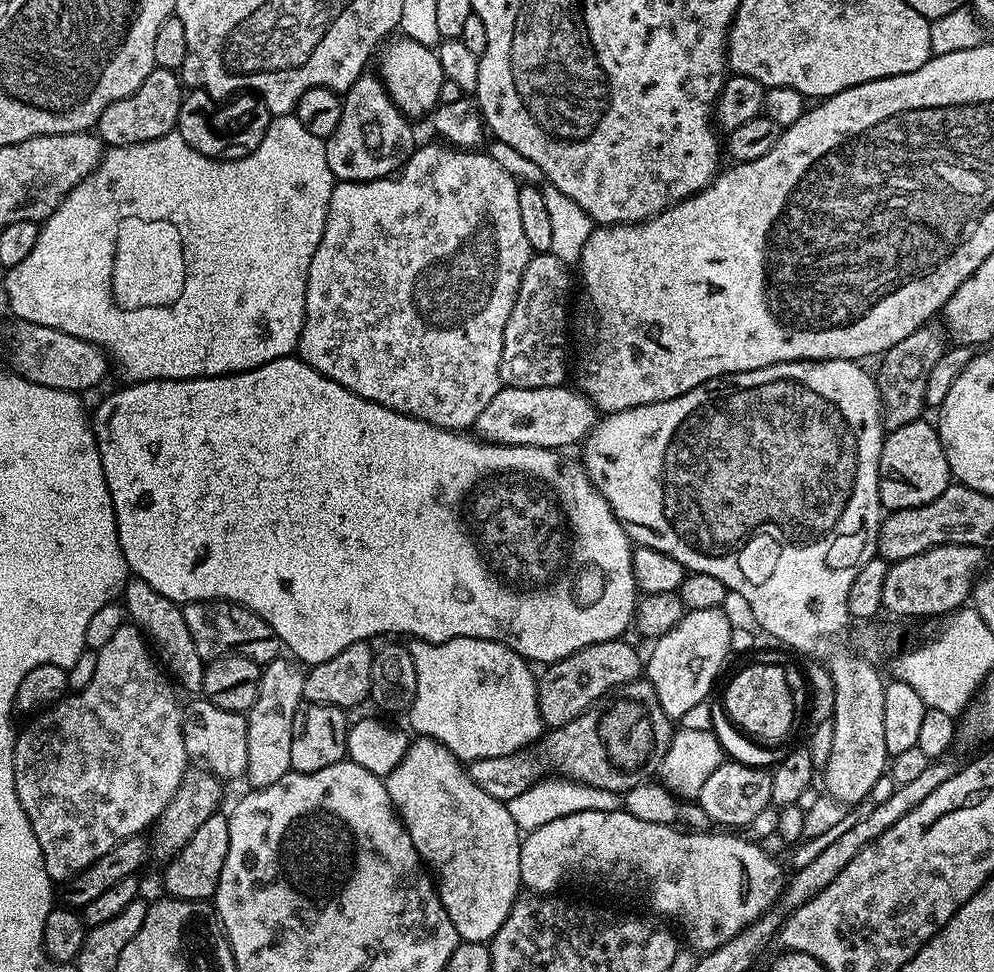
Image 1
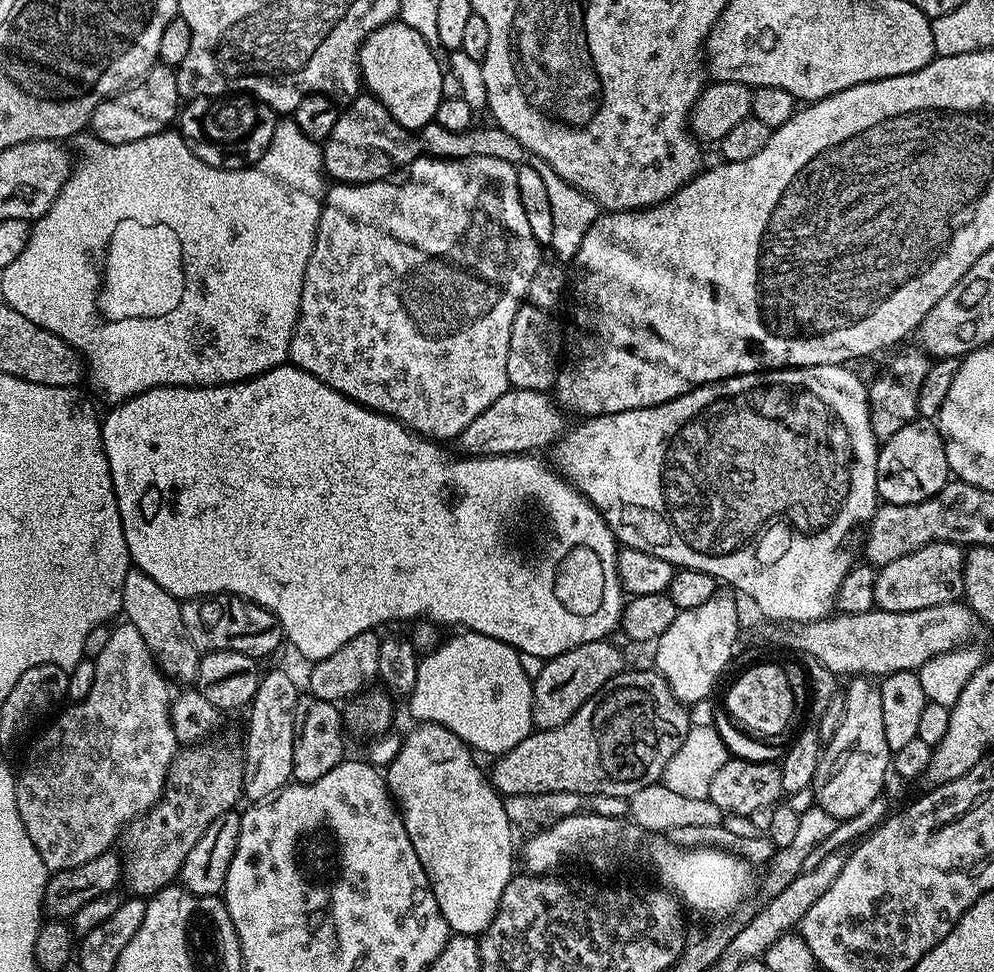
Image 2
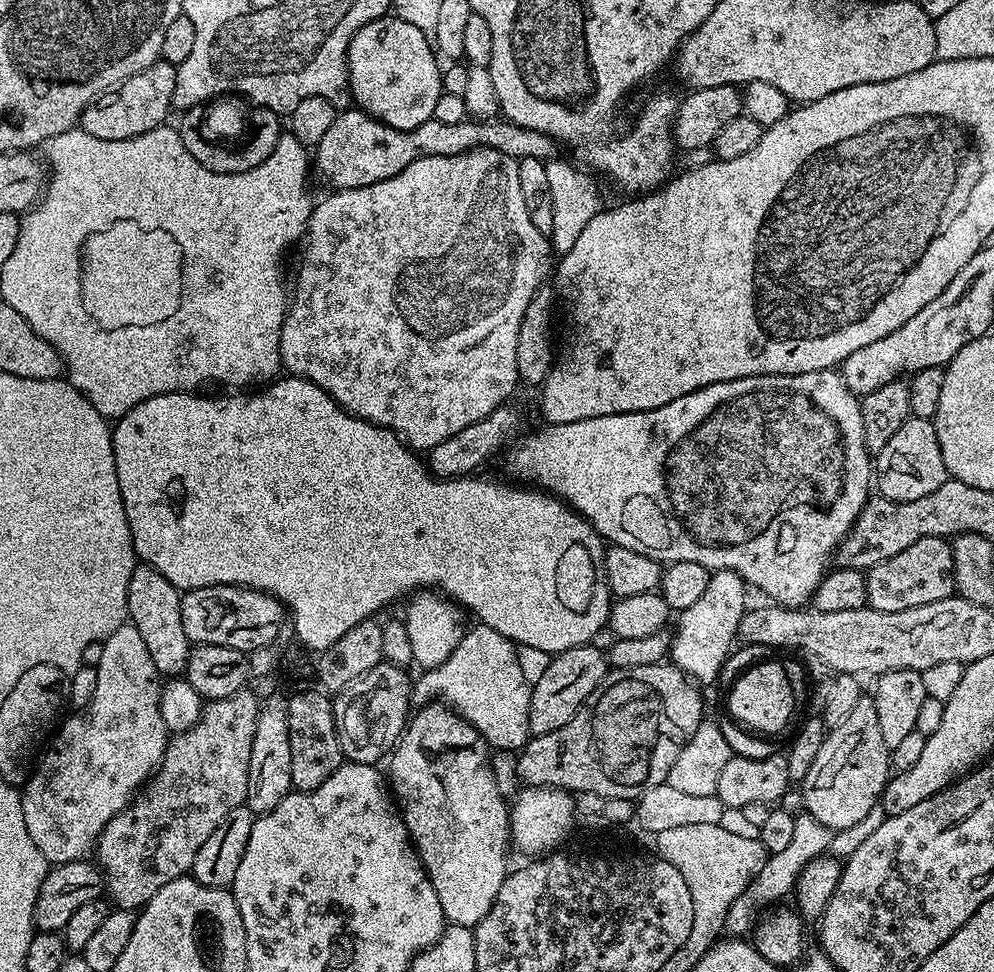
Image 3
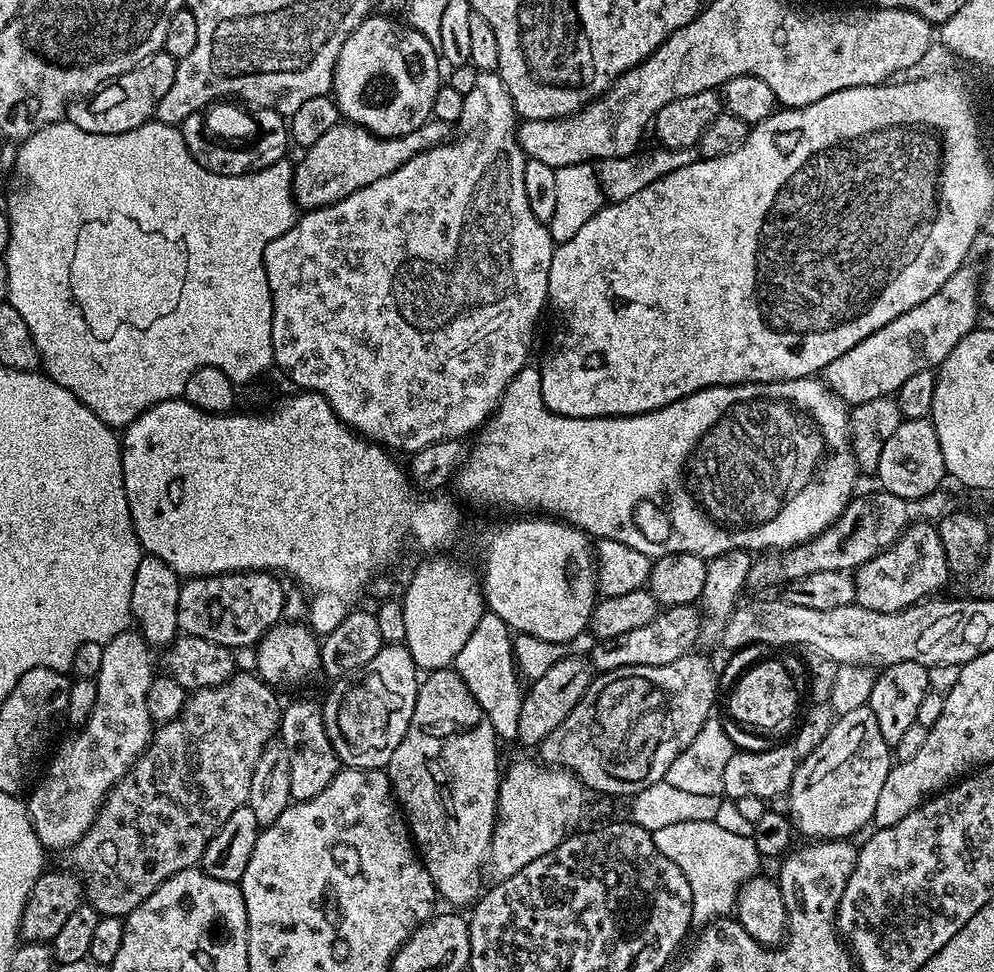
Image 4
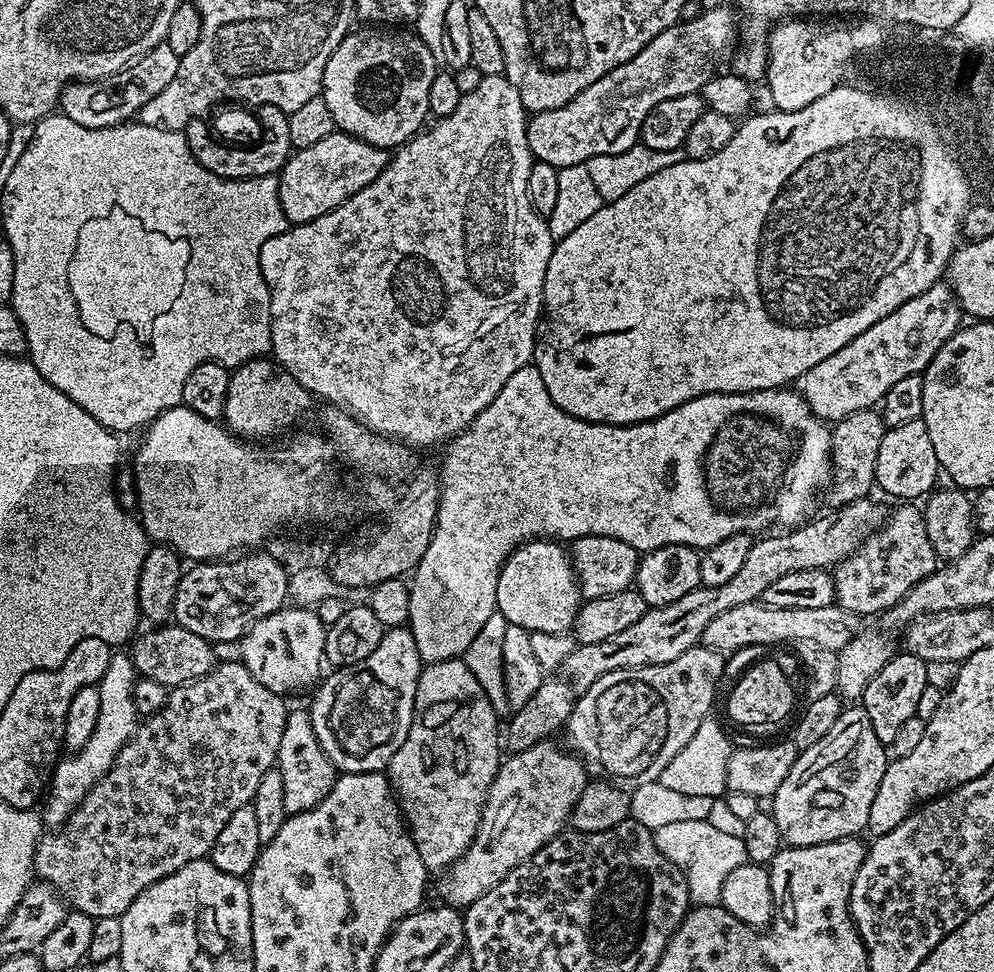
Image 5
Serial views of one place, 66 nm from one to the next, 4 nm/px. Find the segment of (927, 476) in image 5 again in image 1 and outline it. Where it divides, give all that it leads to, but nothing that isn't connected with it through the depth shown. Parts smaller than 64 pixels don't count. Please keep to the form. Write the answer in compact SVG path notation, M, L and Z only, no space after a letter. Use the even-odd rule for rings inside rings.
M921 418L901 428L891 429L884 437L882 454L880 455L880 481L878 482L878 490L880 491L881 505L885 509L897 512L903 508L926 506L926 502L934 502L934 498L938 498L948 489L950 473L948 471L944 447L940 441L940 434L933 425L931 428L926 421L927 419Z

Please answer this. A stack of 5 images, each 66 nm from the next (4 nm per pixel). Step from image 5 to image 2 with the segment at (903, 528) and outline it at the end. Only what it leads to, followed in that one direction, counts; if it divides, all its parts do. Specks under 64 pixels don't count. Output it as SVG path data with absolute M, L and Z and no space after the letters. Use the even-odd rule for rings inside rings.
M936 542L903 555L902 558L896 558L894 562L879 565L874 584L876 608L882 612L914 612L957 603L964 595L964 553L965 549L959 544Z

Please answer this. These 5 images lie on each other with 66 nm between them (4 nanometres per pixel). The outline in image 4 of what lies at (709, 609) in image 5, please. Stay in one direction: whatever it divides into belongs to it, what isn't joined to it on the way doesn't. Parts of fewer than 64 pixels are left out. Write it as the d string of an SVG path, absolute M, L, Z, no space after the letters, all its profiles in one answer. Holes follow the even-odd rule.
M883 490L868 492L865 496L853 495L842 514L822 534L814 539L781 551L779 554L764 554L753 559L748 575L748 584L756 588L768 588L771 584L787 585L789 580L806 578L806 574L818 574L818 570L842 570L852 572L861 568L879 552L885 552L909 526L917 522L938 522L953 511L954 504L944 490L926 494L917 500L898 498ZM683 604L673 608L665 607L657 611L654 622L646 622L639 630L630 630L627 634L618 634L613 640L599 641L590 652L590 664L600 672L609 672L615 668L626 666L666 666L666 662L674 662L678 658L689 655L692 643L700 632L702 616L693 605Z

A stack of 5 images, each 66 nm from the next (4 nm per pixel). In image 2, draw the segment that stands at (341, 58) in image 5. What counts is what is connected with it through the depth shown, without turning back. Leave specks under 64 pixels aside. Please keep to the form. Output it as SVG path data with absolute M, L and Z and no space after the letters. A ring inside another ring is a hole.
M397 18L371 32L360 47L360 75L367 95L374 97L404 128L419 130L433 123L442 94L445 69L436 61L433 45Z

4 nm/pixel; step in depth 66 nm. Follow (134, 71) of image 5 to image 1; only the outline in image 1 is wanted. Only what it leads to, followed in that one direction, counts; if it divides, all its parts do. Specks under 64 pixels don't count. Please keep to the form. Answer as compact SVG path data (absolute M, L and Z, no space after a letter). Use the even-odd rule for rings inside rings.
M155 67L134 94L114 102L102 112L94 131L108 148L134 146L138 142L162 138L176 127L181 99L182 81L179 75L171 68Z

